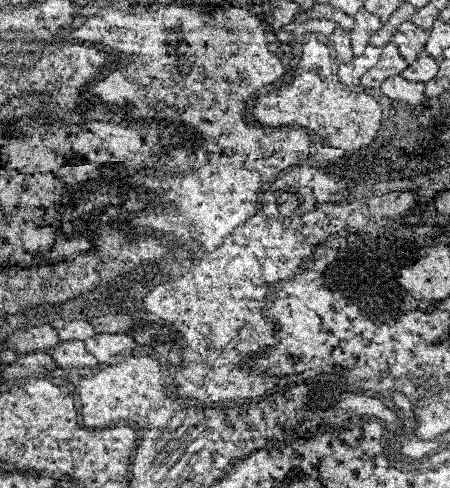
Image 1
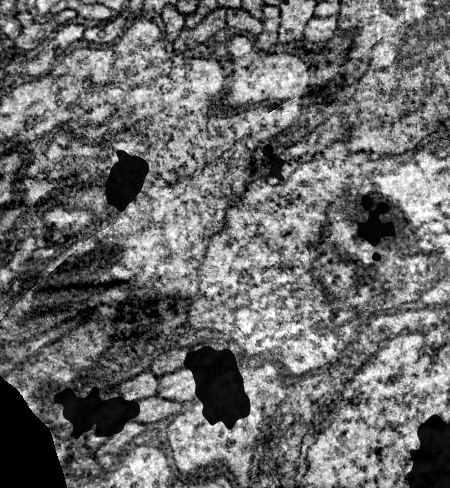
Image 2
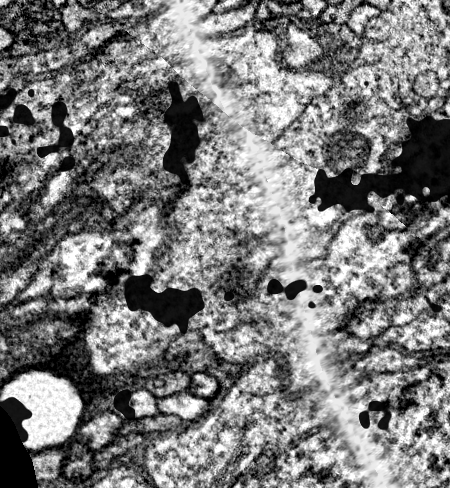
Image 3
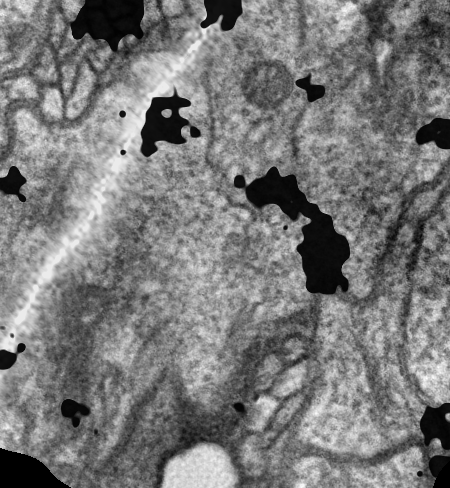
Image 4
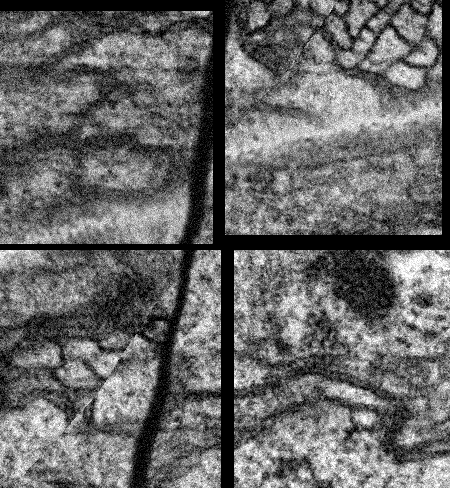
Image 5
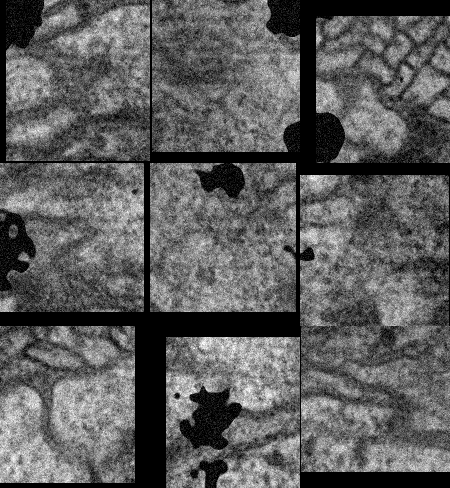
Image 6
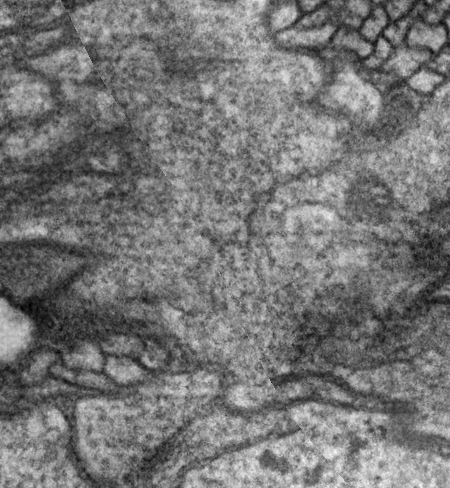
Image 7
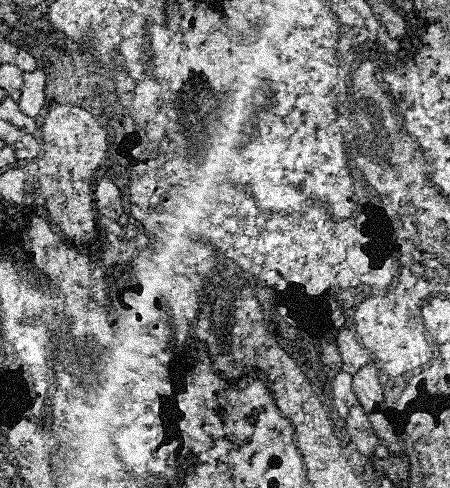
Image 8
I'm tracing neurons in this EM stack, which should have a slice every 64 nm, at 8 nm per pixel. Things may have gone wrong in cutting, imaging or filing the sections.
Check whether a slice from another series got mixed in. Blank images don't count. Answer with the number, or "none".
none

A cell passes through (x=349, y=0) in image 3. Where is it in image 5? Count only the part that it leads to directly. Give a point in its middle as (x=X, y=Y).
(x=391, y=48)

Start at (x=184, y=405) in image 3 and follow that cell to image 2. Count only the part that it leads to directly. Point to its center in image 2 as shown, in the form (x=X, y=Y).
(x=184, y=386)

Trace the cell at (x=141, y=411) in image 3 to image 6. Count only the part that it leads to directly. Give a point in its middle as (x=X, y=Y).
(x=60, y=333)

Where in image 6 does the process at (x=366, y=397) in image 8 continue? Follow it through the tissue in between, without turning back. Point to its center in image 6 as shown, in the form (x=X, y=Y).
(x=56, y=358)

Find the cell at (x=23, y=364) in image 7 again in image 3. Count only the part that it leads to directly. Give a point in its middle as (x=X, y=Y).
(x=98, y=431)

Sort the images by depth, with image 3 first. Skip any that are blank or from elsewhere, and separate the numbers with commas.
3, 4, 7, 6, 2, 5, 1, 8

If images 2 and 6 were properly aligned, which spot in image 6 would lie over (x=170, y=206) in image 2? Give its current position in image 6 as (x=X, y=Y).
(x=172, y=176)

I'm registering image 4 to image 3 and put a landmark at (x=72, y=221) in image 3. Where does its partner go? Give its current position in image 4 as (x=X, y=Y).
(x=87, y=327)

